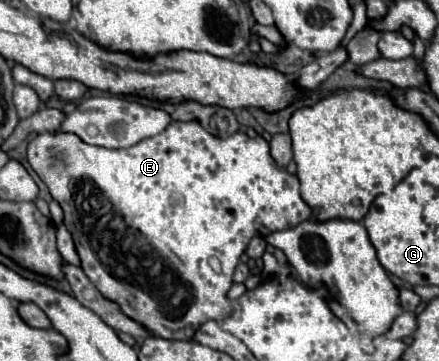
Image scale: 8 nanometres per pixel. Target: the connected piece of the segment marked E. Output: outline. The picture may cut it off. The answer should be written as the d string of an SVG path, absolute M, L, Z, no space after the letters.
M198 121L188 123L170 123L166 131L162 131L156 137L144 139L132 147L126 149L106 149L84 143L74 133L40 133L28 143L26 159L30 167L40 175L40 179L48 185L50 195L60 203L64 211L64 225L68 231L72 231L76 251L82 261L84 273L90 277L90 281L96 285L96 289L110 301L118 303L120 309L146 329L150 329L154 335L164 339L186 339L190 341L198 325L202 325L208 319L222 321L228 315L228 299L226 293L232 287L232 273L240 261L240 255L246 251L252 237L266 237L274 231L292 229L298 223L312 217L312 209L302 201L300 197L300 183L296 175L290 175L288 171L274 169L274 161L270 161L270 147L262 137L250 139L246 133L234 133L226 139L210 135Z

